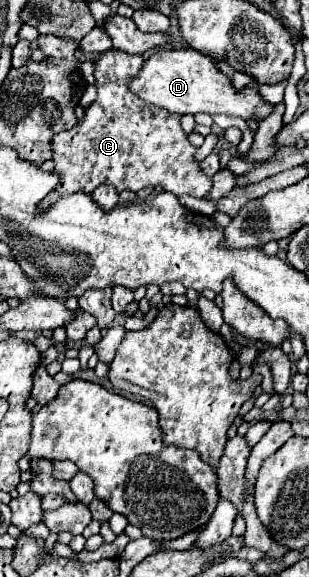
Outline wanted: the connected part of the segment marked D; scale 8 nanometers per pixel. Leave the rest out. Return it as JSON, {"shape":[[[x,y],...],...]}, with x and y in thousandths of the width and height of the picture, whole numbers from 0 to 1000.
{"shape":[[[518,85],[485,95],[460,116],[460,123],[421,140],[421,154],[466,175],[524,185],[550,196],[576,199],[738,199],[738,203],[783,203],[790,210],[841,213],[887,192],[893,182],[861,179],[828,151],[757,154],[751,140],[699,116],[693,102],[654,95],[628,85]]]}

